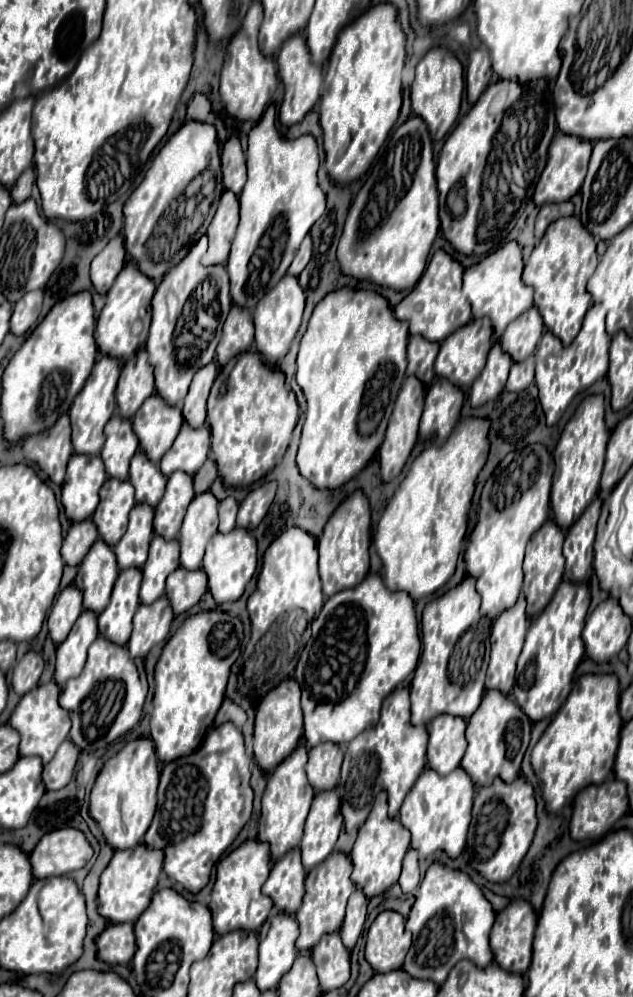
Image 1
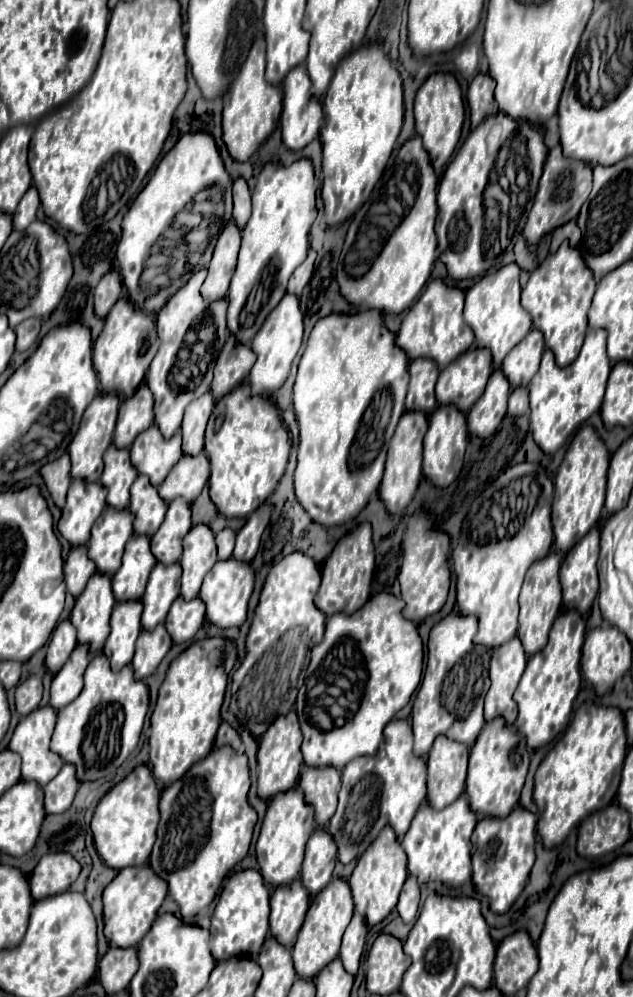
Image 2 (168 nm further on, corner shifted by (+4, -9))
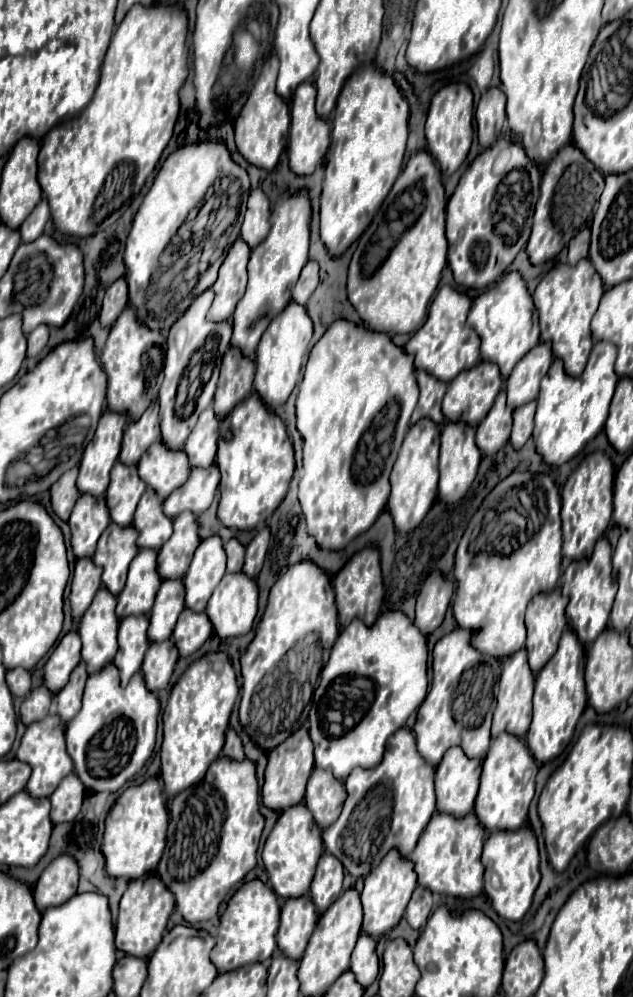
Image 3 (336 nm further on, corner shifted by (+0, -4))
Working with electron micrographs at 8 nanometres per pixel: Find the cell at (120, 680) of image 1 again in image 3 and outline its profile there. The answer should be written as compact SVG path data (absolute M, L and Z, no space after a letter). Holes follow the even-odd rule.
M107 664L103 670L89 674L83 706L65 728L67 754L87 790L115 792L143 768L155 746L157 716L159 700L145 688L141 674L135 674L127 686L119 684L115 664Z

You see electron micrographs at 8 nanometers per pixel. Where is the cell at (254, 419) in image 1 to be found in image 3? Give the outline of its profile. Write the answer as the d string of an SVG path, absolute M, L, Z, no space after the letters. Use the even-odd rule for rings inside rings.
M255 392L221 420L219 432L217 466L221 470L221 482L217 516L227 528L253 530L273 514L287 494L295 470L293 444L287 436L285 422L269 412Z

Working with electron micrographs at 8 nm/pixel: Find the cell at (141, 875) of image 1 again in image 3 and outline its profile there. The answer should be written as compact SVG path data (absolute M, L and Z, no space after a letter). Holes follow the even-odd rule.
M157 876L135 878L135 882L129 882L119 902L119 916L115 924L115 946L125 954L147 958L161 942L173 906L175 906L175 898L171 890L167 890L167 886L163 886L163 882Z

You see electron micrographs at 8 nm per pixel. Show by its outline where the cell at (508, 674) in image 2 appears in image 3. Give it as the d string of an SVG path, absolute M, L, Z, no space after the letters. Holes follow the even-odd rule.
M521 648L515 654L501 660L501 678L499 678L499 694L497 694L497 708L493 712L493 728L491 734L497 736L499 732L509 732L523 738L529 730L531 722L531 696L533 696L533 682L535 674L527 666L527 650Z

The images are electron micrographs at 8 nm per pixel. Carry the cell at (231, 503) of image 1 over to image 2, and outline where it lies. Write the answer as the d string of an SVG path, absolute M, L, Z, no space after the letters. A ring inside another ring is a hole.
M223 529L215 535L215 539L217 539L217 549L219 549L219 559L231 559L233 547L235 547L235 533L231 529Z

